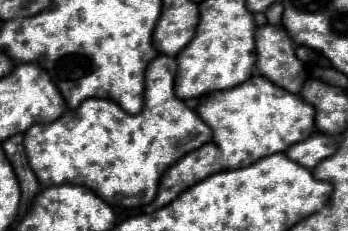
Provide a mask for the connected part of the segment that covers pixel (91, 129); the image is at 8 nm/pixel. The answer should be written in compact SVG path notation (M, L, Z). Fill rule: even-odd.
M159 54L157 58L153 58L153 60L149 62L149 66L147 66L147 70L145 70L145 108L143 108L141 114L131 116L131 114L127 114L123 108L119 108L119 106L117 106L115 102L111 102L111 100L105 100L105 98L89 98L89 100L83 100L75 110L67 110L59 120L55 120L55 122L51 122L51 124L33 124L33 128L29 128L29 130L25 132L23 146L25 146L27 158L29 158L29 166L33 168L35 176L39 178L39 182L41 182L43 186L53 186L53 184L81 184L81 182L85 182L89 188L97 190L99 196L101 196L107 204L111 204L111 206L121 206L121 204L123 204L123 206L143 206L143 204L149 204L149 202L155 198L155 194L157 194L157 184L159 184L159 178L163 176L163 172L165 172L173 162L177 162L179 158L183 158L187 152L197 150L197 148L201 148L203 144L207 144L207 142L211 140L211 128L209 128L193 110L189 110L189 108L175 96L175 92L173 92L173 78L175 78L175 72L177 72L177 62L175 62L175 58L171 58L171 56Z

